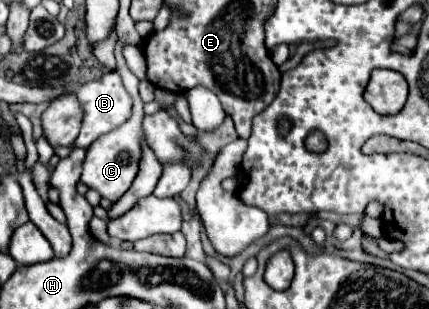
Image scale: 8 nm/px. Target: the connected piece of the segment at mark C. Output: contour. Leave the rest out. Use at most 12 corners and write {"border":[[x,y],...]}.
{"border":[[142,101],[96,139],[82,183],[118,201],[132,185],[142,143]]}

